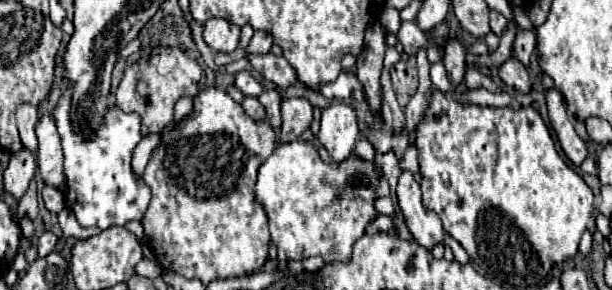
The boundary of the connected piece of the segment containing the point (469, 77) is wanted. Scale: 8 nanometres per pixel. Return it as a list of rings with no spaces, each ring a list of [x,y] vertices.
[[[470,66],[470,68],[466,70],[464,86],[466,86],[468,90],[476,90],[476,88],[480,88],[480,86],[486,88],[486,90],[490,90],[490,92],[496,92],[496,90],[498,90],[498,86],[494,84],[494,80],[488,78],[486,74],[482,74],[480,70],[476,70],[474,66]]]

